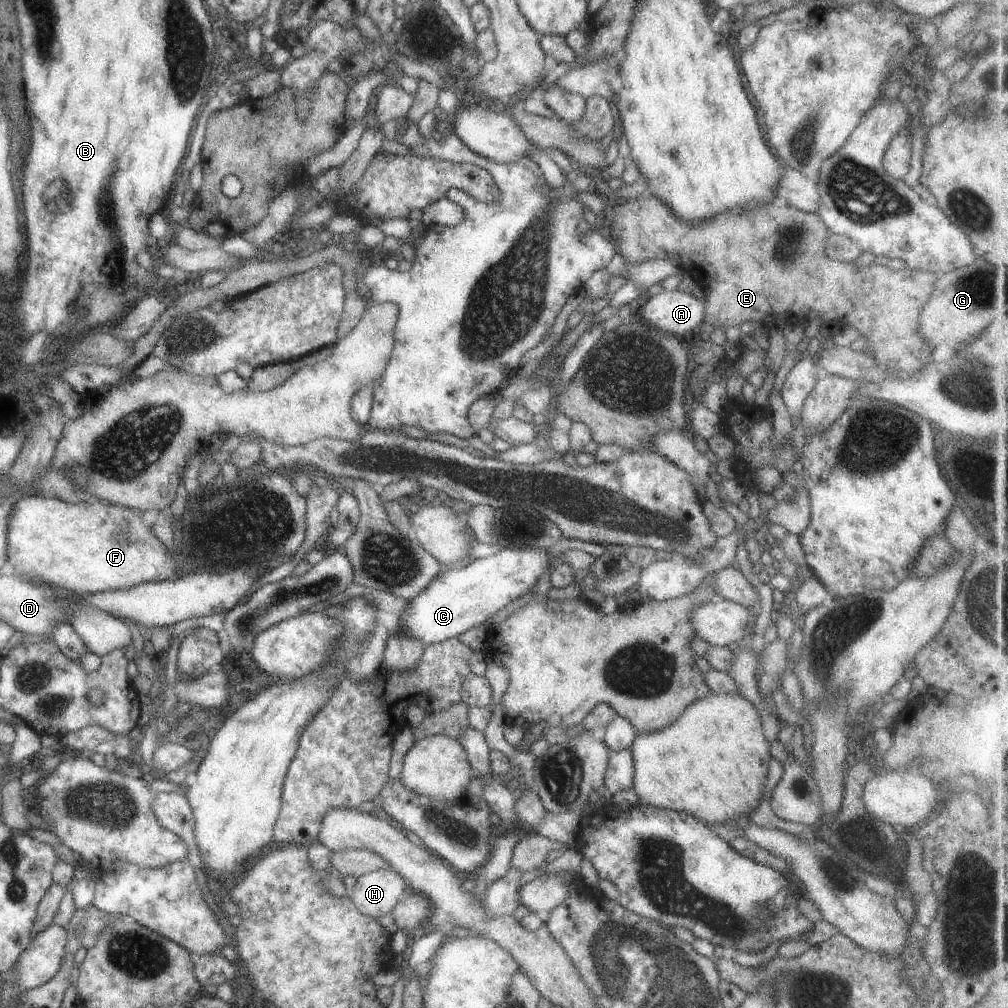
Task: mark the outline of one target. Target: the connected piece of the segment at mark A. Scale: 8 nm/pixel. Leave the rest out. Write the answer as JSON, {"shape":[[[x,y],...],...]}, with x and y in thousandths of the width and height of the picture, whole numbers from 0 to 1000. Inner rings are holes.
{"shape":[[[659,288],[644,295],[637,304],[630,304],[629,313],[641,318],[645,323],[658,327],[659,330],[681,335],[689,331],[696,324],[697,310],[699,302],[696,295],[691,290],[680,292],[672,288]]]}

